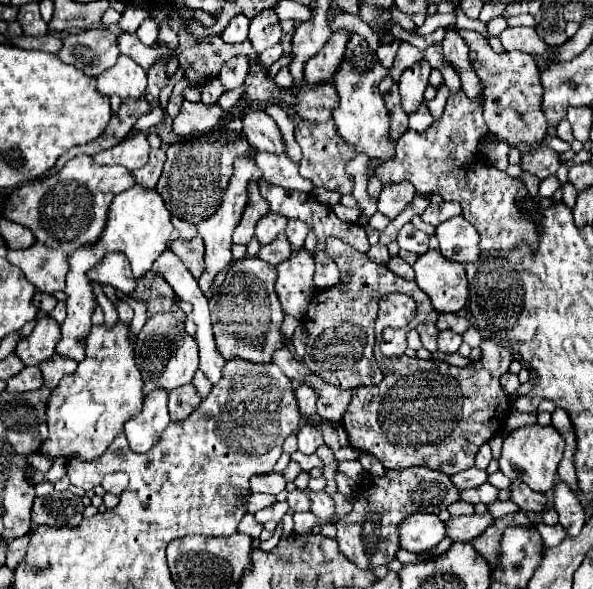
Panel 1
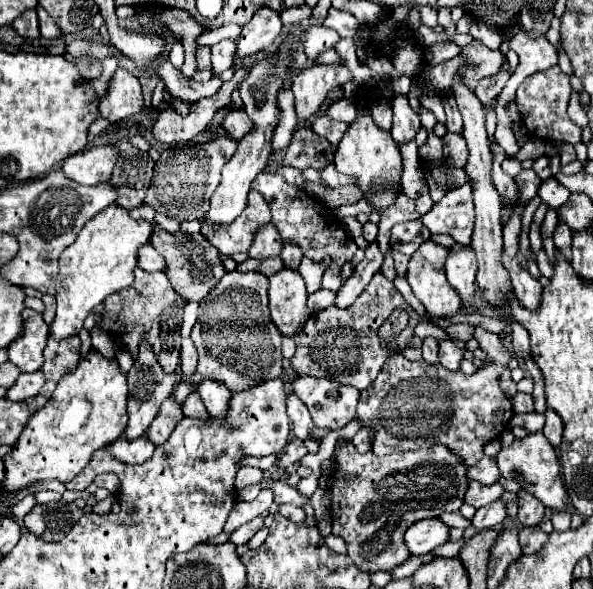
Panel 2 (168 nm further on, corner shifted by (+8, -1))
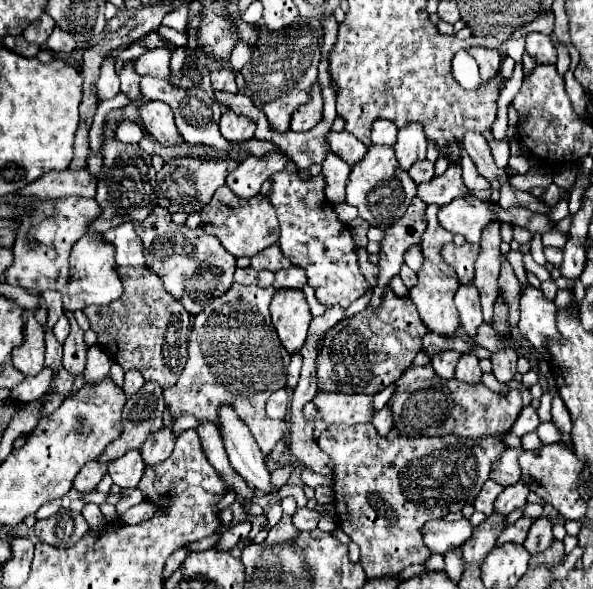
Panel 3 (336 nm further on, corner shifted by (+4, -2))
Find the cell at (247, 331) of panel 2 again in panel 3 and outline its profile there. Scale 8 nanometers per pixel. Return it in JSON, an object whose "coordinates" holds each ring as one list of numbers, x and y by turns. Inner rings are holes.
{"coordinates":[[232,284,230,292,214,300,210,306,206,306,200,314,194,318,194,328,190,334,190,346,188,346,188,362,176,382,174,388,164,390,164,400,170,410,172,420,180,418,182,414,192,414,196,416,198,422,212,422,220,430,220,406,232,406,238,414,238,418,250,428,250,434,258,442,260,450,264,456,272,452,272,448,282,440,286,422,282,420,272,420,266,416,266,400,268,396,286,386,286,368,290,364,290,354,286,348,282,348,278,334,272,328,268,304,270,298,274,296,274,288,258,288,258,286,242,286,242,284]]}

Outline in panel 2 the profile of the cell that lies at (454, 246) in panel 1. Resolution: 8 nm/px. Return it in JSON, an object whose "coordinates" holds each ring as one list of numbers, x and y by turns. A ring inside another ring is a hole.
{"coordinates":[[462,245,460,249,448,249,448,259,446,259,446,277,450,281,450,285,458,291,458,295,462,297,462,305,468,307,468,303,474,297,474,279,476,279,476,255,474,249,470,245]]}

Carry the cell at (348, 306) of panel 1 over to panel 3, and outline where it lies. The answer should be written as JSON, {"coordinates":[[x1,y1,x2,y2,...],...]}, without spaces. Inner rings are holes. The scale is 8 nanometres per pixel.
{"coordinates":[[392,290,386,292,386,300,382,300,382,308,378,312,360,312,354,318,340,320,322,340,324,346,318,354,318,388,324,392,344,392,344,394,370,394,384,390,392,382,396,382,406,368,412,366,414,356,422,350,422,339,426,334,426,326,422,324,414,304,410,298,398,298]]}

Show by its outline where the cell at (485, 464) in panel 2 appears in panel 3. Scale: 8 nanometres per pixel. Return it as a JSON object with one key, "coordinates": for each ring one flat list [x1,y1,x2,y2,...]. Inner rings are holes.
{"coordinates":[[508,448,502,458,498,460,498,464,494,464,490,478,502,486,510,486,516,484,520,480,520,464,518,464,518,456,524,452,524,448]]}

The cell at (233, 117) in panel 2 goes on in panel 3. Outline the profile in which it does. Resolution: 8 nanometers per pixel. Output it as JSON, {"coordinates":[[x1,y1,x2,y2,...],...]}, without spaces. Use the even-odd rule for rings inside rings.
{"coordinates":[[232,110,222,114,220,132,222,132,222,136,226,140,230,140,230,142,244,142,248,138,254,138,254,130,256,130,256,126,252,124,252,120,244,118,244,116,238,116]]}

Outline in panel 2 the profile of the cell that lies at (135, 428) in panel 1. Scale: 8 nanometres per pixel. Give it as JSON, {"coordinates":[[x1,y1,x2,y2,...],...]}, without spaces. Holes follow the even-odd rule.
{"coordinates":[[146,433,140,439,124,439,118,437,114,443,106,445,106,451,110,455,114,455,116,459,122,459,124,463,142,463,146,459,150,459,152,451,154,451,154,443,150,443,150,439,146,437]]}

